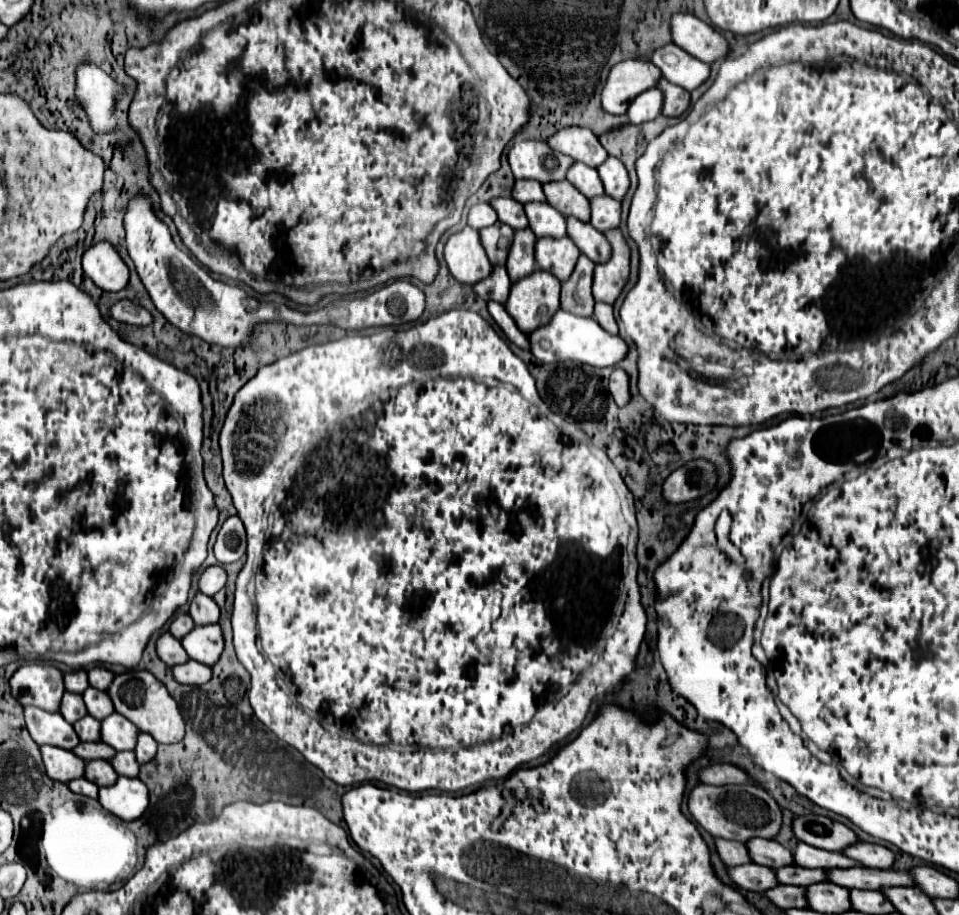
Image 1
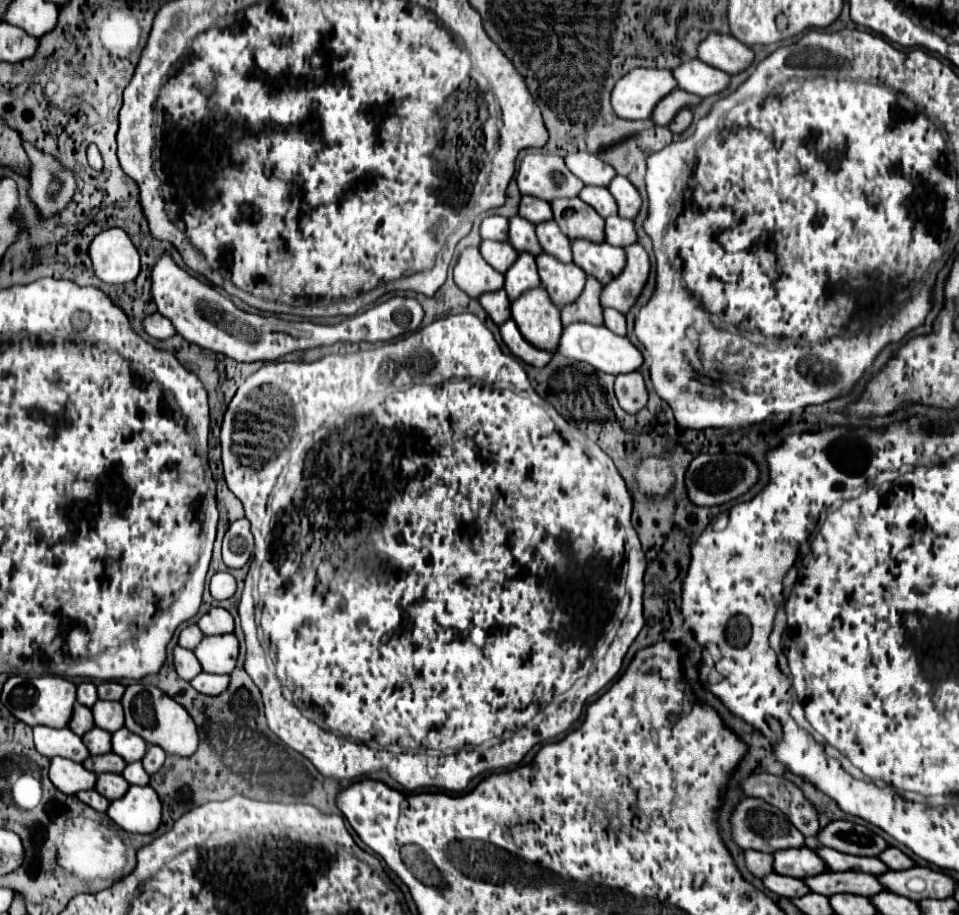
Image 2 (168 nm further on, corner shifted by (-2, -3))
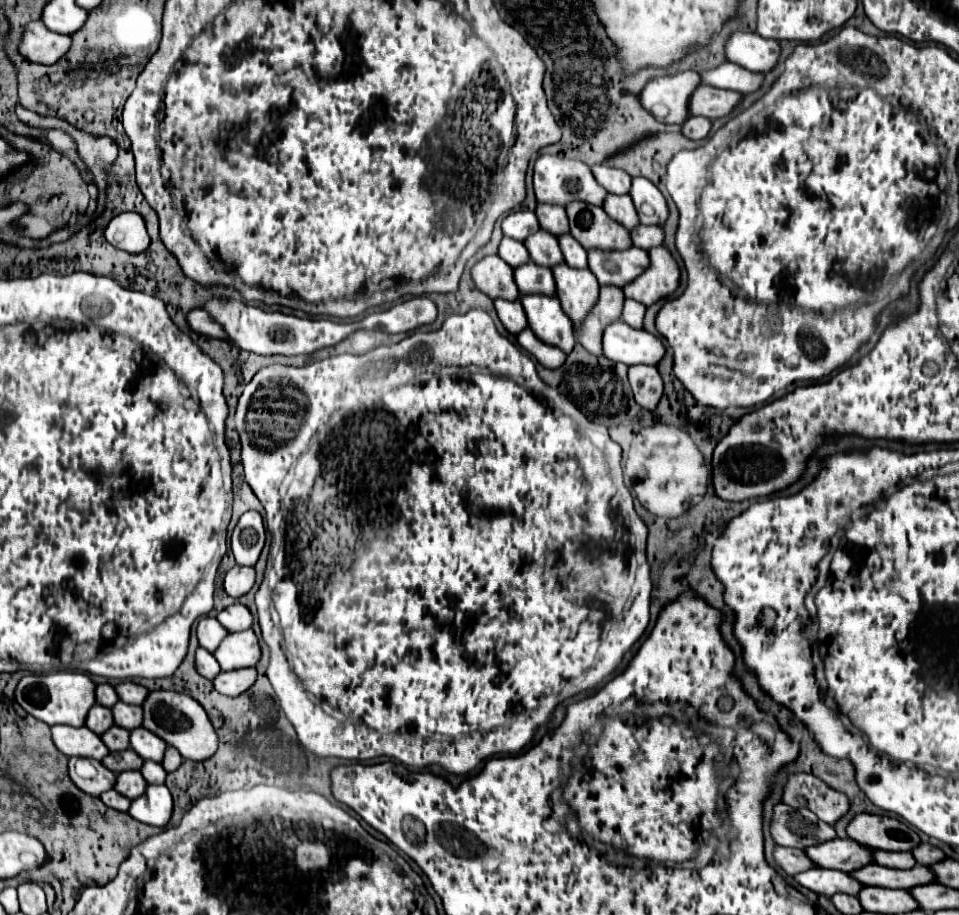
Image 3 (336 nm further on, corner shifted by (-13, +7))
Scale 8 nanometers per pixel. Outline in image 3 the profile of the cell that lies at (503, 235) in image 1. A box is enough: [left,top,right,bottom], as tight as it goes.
[498,238,530,268]

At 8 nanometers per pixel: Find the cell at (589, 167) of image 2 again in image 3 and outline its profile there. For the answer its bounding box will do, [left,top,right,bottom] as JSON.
[592,164,632,194]

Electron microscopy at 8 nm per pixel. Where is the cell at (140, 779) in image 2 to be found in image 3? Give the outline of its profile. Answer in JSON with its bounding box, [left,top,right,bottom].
[140,760,166,784]

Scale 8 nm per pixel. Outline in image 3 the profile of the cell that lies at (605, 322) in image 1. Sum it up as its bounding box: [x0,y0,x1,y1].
[622,300,646,328]

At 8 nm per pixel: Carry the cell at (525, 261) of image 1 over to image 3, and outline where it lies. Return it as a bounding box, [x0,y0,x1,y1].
[514,262,556,296]

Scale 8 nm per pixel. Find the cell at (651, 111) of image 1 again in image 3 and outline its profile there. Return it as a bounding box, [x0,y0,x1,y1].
[690,84,742,120]

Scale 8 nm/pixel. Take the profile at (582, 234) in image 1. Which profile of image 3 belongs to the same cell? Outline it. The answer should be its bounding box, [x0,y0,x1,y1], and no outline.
[588,248,650,288]

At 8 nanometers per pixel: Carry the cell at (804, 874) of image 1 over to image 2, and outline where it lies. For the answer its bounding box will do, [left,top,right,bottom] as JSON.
[803,872,883,896]

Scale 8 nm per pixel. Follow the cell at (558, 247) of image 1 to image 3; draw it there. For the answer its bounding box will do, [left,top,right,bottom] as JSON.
[552,264,600,328]

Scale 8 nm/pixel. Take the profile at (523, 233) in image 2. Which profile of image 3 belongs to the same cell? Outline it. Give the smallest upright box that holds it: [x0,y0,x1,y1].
[524,230,564,268]

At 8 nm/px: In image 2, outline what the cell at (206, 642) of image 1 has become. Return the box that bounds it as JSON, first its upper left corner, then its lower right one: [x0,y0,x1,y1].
[193,634,239,674]

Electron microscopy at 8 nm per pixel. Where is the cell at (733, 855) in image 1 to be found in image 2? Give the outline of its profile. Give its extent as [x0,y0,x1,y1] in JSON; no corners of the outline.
[743,850,773,878]

